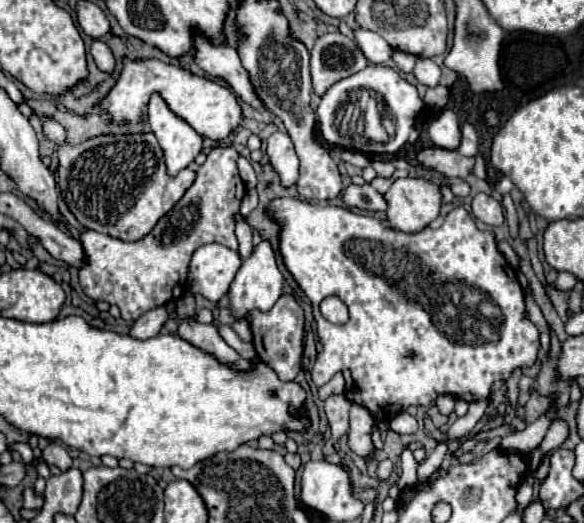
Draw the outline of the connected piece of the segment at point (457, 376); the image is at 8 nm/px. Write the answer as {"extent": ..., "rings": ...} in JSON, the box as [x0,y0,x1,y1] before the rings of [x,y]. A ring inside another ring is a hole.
{"extent":[268,198,540,420],"rings":[[[278,198],[274,200],[270,206],[268,206],[268,212],[276,218],[276,222],[282,226],[282,232],[280,232],[280,252],[282,252],[282,258],[284,258],[284,264],[286,268],[292,272],[294,280],[298,282],[298,286],[304,290],[304,294],[310,298],[312,302],[312,308],[314,308],[314,320],[316,320],[316,326],[318,326],[318,338],[322,342],[322,352],[318,354],[314,366],[312,366],[312,380],[314,382],[322,382],[326,384],[336,372],[344,372],[344,378],[350,378],[350,382],[346,382],[348,390],[346,390],[346,396],[356,402],[356,404],[362,404],[366,406],[374,418],[382,418],[382,420],[390,420],[394,418],[398,412],[406,410],[408,406],[428,406],[432,404],[438,396],[442,394],[450,394],[454,398],[460,398],[460,400],[466,400],[468,404],[470,402],[476,402],[476,400],[486,400],[490,394],[492,394],[492,384],[496,380],[508,380],[512,376],[512,372],[516,368],[528,368],[536,362],[536,356],[538,356],[538,348],[540,348],[540,342],[538,342],[538,330],[536,326],[524,316],[524,290],[516,278],[516,272],[510,268],[510,264],[504,260],[502,252],[498,250],[498,244],[496,244],[496,236],[494,232],[488,232],[488,230],[478,230],[476,224],[474,224],[474,218],[472,214],[468,214],[462,206],[456,206],[444,220],[444,224],[436,230],[432,230],[430,226],[420,230],[420,232],[414,232],[414,234],[408,234],[408,232],[400,232],[400,230],[394,230],[388,222],[380,222],[372,216],[362,216],[362,214],[354,214],[350,212],[348,208],[338,208],[338,206],[314,206],[314,204],[308,204],[308,202],[300,202],[296,198]],[[414,256],[426,264],[432,274],[432,286],[430,282],[426,282],[426,274],[422,274],[422,266],[418,266],[418,262],[414,262]],[[326,296],[338,296],[350,310],[350,322],[344,324],[344,326],[336,326],[332,322],[328,322],[318,306],[320,302],[326,298]]]}

